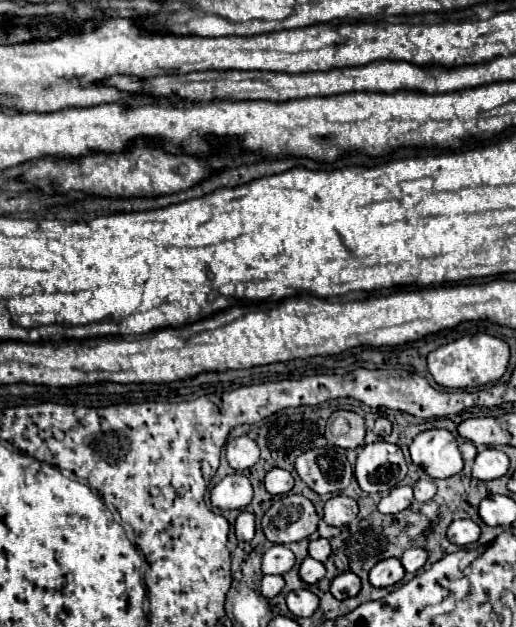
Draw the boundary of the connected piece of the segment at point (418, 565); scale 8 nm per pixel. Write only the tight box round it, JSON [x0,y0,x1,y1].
[402,549,428,573]

